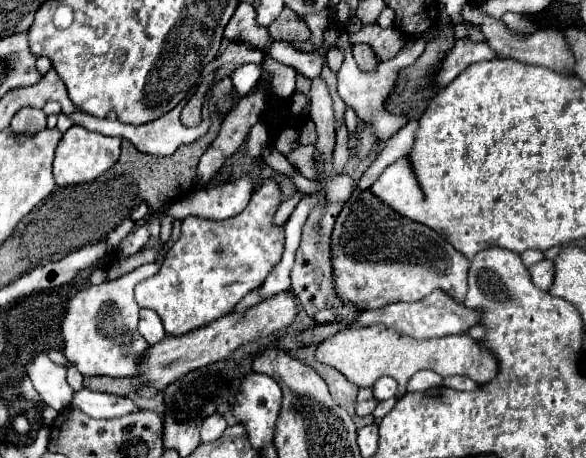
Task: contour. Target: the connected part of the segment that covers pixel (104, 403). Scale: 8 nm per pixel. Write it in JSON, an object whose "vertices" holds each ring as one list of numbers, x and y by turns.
{"vertices":[[88,389,74,393,72,403,94,419,112,419,140,411,140,407,130,397,112,395,112,393,94,393]]}

